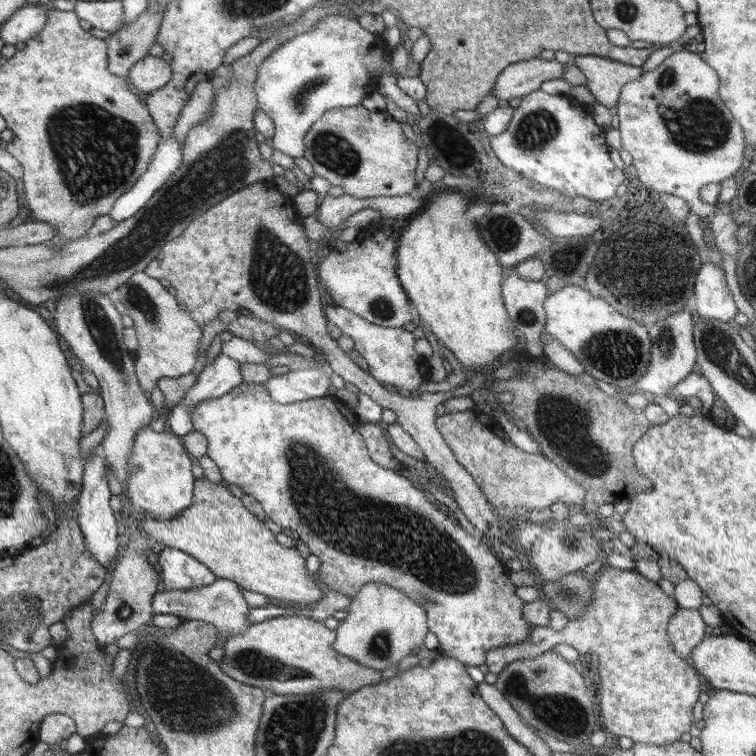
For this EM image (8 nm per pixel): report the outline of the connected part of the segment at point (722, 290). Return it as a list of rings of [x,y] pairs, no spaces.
[[[703,264],[697,274],[696,301],[693,304],[697,316],[715,320],[731,320],[737,312],[723,270],[716,264]]]

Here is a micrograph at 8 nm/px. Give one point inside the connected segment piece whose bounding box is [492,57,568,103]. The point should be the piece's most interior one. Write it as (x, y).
(518, 79)

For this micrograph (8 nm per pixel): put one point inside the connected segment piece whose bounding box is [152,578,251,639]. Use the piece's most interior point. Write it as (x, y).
(220, 604)

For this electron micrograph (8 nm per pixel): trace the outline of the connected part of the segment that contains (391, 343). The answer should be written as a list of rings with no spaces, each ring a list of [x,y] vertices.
[[[332,303],[325,307],[325,318],[329,324],[337,326],[341,334],[349,336],[353,341],[353,349],[367,363],[367,373],[377,382],[393,386],[399,392],[408,393],[425,382],[427,362],[425,358],[417,356],[413,350],[413,334],[403,330],[403,327],[389,328],[381,325],[369,324],[369,321],[355,316],[349,310]]]

